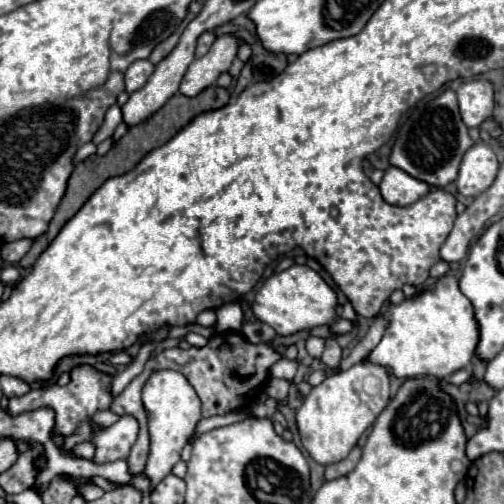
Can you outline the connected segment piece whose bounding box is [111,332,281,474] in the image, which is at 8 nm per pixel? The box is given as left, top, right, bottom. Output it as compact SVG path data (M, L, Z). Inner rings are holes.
M221 332L209 338L209 342L203 348L195 348L191 346L189 350L181 350L181 348L169 348L169 350L159 350L155 352L143 372L133 378L129 382L129 386L113 400L111 410L119 416L133 416L139 422L139 436L137 442L133 446L133 452L129 456L129 468L133 474L141 474L145 468L145 460L149 454L149 434L147 434L147 412L141 400L141 390L145 386L145 382L149 380L149 376L157 370L177 370L181 372L191 386L195 388L195 392L199 394L201 402L203 402L203 418L215 416L215 414L229 414L229 412L239 412L247 406L251 406L257 396L261 394L265 382L269 380L269 368L281 360L281 354L275 352L269 344L251 344L243 338L243 334L239 332Z

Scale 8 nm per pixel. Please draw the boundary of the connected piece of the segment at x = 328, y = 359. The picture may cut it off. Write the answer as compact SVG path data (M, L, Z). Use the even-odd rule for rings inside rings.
M327 338L325 342L325 350L323 350L323 356L321 356L321 362L329 368L337 368L339 362L341 362L341 346L337 344L335 338Z

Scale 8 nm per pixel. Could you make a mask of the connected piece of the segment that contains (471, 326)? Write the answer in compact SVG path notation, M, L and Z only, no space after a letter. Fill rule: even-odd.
M455 276L439 278L431 288L421 290L413 298L405 298L401 304L389 304L383 316L387 320L385 334L369 352L367 362L389 368L397 378L449 378L455 370L465 368L475 358L479 330L473 306L461 294Z

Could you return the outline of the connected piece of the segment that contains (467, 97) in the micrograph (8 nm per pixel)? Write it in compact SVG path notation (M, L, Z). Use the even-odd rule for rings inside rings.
M467 80L457 88L461 118L469 128L477 128L493 114L493 86L487 80Z

